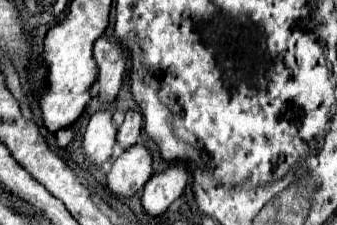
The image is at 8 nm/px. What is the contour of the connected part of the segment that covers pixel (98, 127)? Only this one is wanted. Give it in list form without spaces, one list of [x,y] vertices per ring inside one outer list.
[[[99,109],[89,119],[89,125],[83,137],[83,151],[93,163],[103,165],[107,157],[111,157],[113,153],[115,137],[117,137],[117,123],[113,119],[113,111]]]

